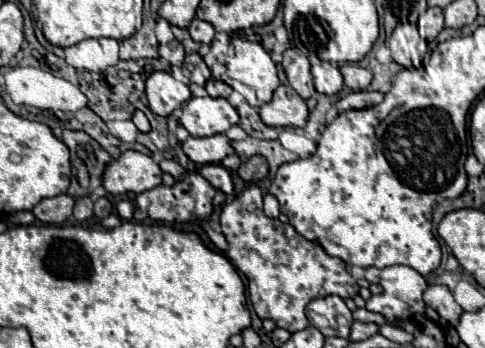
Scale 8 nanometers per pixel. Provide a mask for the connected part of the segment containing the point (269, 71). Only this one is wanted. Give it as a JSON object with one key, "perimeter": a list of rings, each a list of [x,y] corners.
{"perimeter":[[[238,36],[228,38],[226,42],[214,40],[212,50],[204,60],[210,66],[214,80],[222,80],[228,86],[232,86],[254,108],[260,108],[266,102],[270,102],[274,90],[280,86],[280,80],[278,80],[278,74],[276,74],[276,64],[270,58],[270,52],[260,42],[252,42],[252,40],[238,38]]]}

